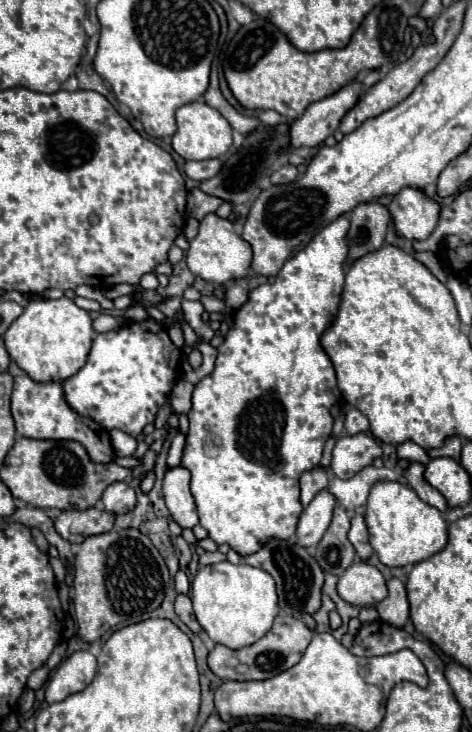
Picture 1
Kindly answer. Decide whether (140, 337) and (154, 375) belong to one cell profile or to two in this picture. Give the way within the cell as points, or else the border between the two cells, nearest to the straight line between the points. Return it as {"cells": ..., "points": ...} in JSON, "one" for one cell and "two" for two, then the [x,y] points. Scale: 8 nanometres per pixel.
{"cells":"one","points":[[150,378]]}

